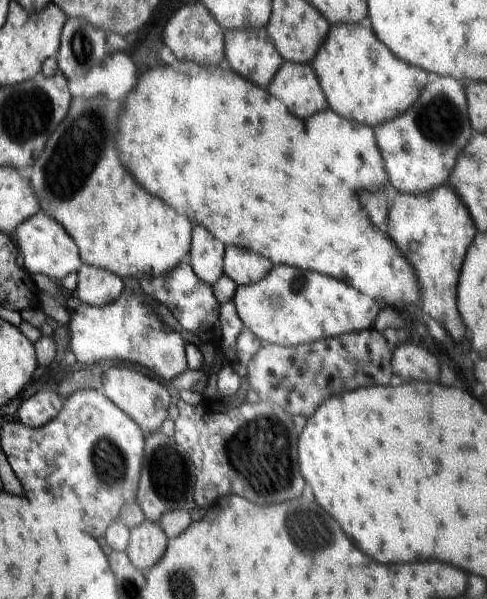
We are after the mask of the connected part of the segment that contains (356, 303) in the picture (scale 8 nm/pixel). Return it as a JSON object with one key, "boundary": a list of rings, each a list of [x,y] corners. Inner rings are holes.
{"boundary":[[[273,265],[269,275],[259,283],[237,286],[233,305],[244,327],[260,339],[261,345],[293,347],[373,328],[383,308],[341,280],[289,265]]]}

